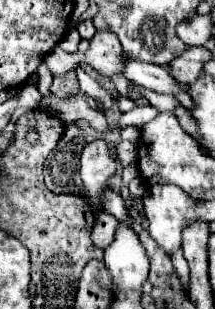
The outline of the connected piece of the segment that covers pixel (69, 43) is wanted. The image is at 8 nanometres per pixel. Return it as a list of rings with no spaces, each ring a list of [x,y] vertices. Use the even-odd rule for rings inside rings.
[[[73,27],[70,29],[71,30],[68,30],[58,45],[60,48],[64,48],[64,50],[69,53],[75,53],[78,50],[78,44],[81,40],[81,37],[76,28]]]

